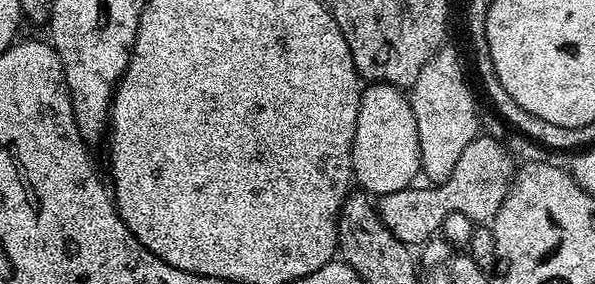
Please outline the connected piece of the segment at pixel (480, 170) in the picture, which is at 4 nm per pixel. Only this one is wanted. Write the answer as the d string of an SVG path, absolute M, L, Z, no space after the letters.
M477 134L464 148L464 161L446 180L426 187L411 185L396 189L396 193L377 196L380 221L384 221L386 228L407 245L421 245L435 238L441 232L444 217L453 211L464 213L476 225L489 224L496 217L500 205L504 205L504 197L510 192L510 184L516 174L516 163L510 160L506 145L493 135Z

